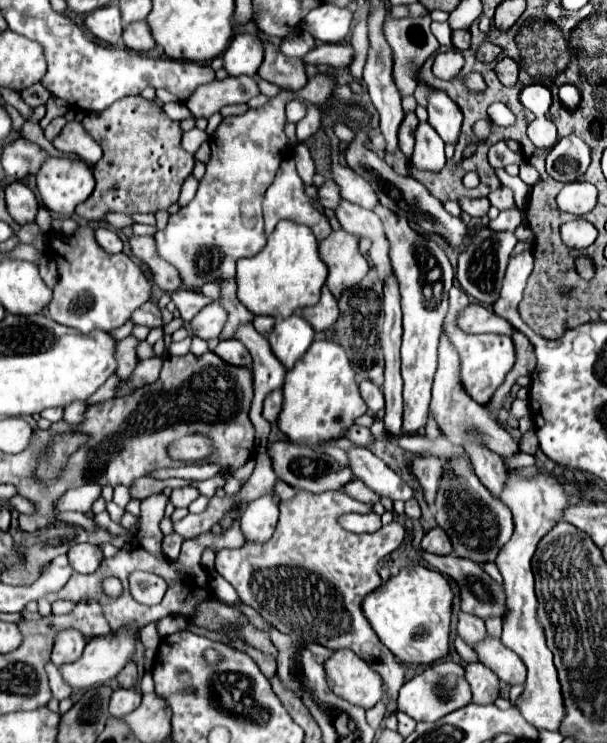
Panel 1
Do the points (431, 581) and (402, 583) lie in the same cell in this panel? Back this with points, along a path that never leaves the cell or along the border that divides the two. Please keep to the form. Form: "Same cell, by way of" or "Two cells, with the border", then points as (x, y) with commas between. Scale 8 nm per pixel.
Same cell, by way of (415, 582)

